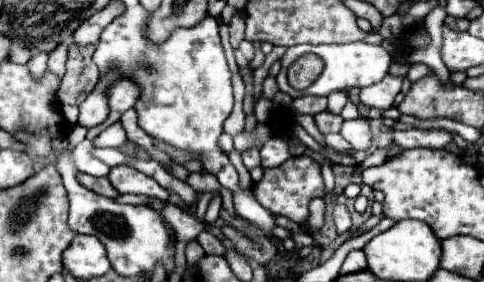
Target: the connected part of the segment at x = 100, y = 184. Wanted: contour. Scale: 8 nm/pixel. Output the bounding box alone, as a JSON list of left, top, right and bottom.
[76,174,120,198]

